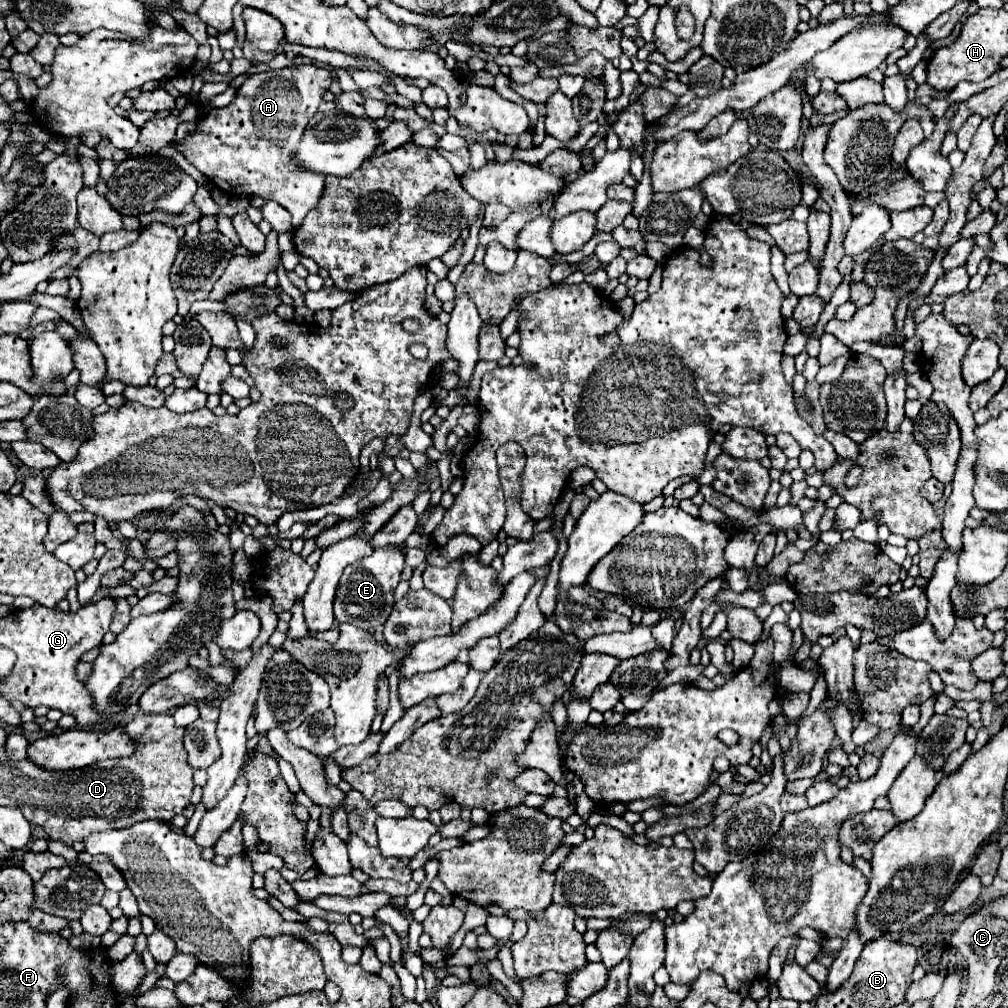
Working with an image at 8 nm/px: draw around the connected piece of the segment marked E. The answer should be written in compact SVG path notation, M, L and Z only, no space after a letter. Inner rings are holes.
M404 545L380 547L356 565L348 565L348 569L344 569L334 601L334 615L340 623L354 623L364 631L376 629L378 625L386 623L394 605L394 589L400 583L400 575L404 569L404 553Z

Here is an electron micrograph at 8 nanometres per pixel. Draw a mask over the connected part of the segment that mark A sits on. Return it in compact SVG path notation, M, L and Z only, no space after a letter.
M288 65L284 69L266 71L250 75L244 85L238 89L236 99L222 109L212 109L210 113L202 115L196 131L188 135L180 145L178 151L200 171L204 173L218 189L230 193L232 197L264 197L280 203L292 215L292 229L298 229L308 215L310 209L320 201L324 189L324 177L314 171L302 171L288 167L288 155L296 149L304 127L308 125L310 117L316 113L322 95L330 89L330 73L328 69L314 67L314 65Z

